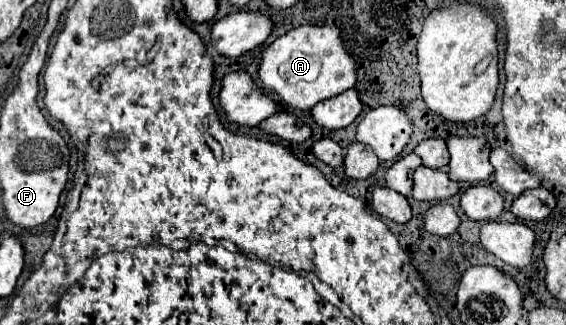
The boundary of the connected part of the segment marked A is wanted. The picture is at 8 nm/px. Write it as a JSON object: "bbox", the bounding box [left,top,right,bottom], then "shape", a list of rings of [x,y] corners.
{"bbox":[259,26,357,110],"shape":[[[299,26],[279,36],[263,52],[259,76],[267,92],[279,94],[283,102],[299,110],[309,110],[317,102],[333,98],[357,82],[357,66],[345,50],[341,30],[335,26]]]}

